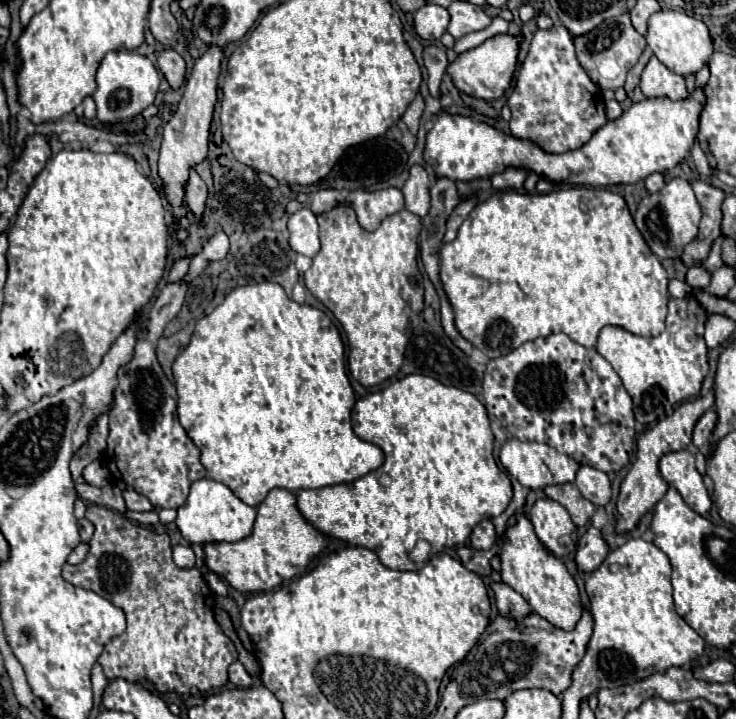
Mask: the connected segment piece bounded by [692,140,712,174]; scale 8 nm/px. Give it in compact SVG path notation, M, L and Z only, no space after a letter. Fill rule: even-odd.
M696 140L694 146L692 146L692 158L694 158L694 164L696 164L696 168L698 168L700 174L712 174L712 168L710 168L710 164L708 164L708 160L706 160L706 154L702 152L698 140Z

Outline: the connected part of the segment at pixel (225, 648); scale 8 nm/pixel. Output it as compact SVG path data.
M90 504L88 510L86 510L86 518L94 524L94 536L92 536L92 540L90 540L88 556L86 556L84 562L80 562L80 564L76 564L76 566L66 564L66 568L62 570L62 576L64 576L66 582L70 582L70 584L74 584L74 586L80 586L80 588L86 588L86 590L96 592L98 596L104 596L108 602L116 604L116 606L122 608L124 614L126 614L126 622L128 622L126 632L120 634L120 636L116 636L116 638L110 640L108 644L104 644L104 652L102 652L100 658L98 658L98 662L102 664L104 676L106 676L108 680L110 680L110 678L116 678L116 676L122 676L122 678L126 678L126 680L130 680L130 682L150 680L150 682L156 686L158 692L178 692L178 694L212 694L212 692L218 692L222 686L226 686L226 684L228 684L228 666L238 658L238 654L236 654L236 648L234 648L232 640L222 632L220 624L218 624L216 618L214 618L214 612L212 612L214 596L212 596L208 584L204 582L200 570L198 570L198 568L182 568L182 570L178 570L178 568L174 566L172 546L170 546L170 538L168 538L166 534L156 534L156 532L150 532L150 530L138 528L138 524L130 522L124 514L120 514L120 512L116 512L116 510Z

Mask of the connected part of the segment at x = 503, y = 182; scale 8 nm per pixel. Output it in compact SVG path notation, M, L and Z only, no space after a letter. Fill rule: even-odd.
M508 168L502 174L494 174L492 176L492 186L494 190L508 190L508 188L522 188L522 182L526 178L526 170L518 170L518 168Z

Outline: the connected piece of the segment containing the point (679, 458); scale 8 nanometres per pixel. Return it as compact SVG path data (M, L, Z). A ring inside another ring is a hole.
M690 450L664 454L660 458L660 474L670 486L674 486L682 494L684 502L694 512L706 516L706 512L712 506L712 500L702 482L700 472L694 466L694 454Z

